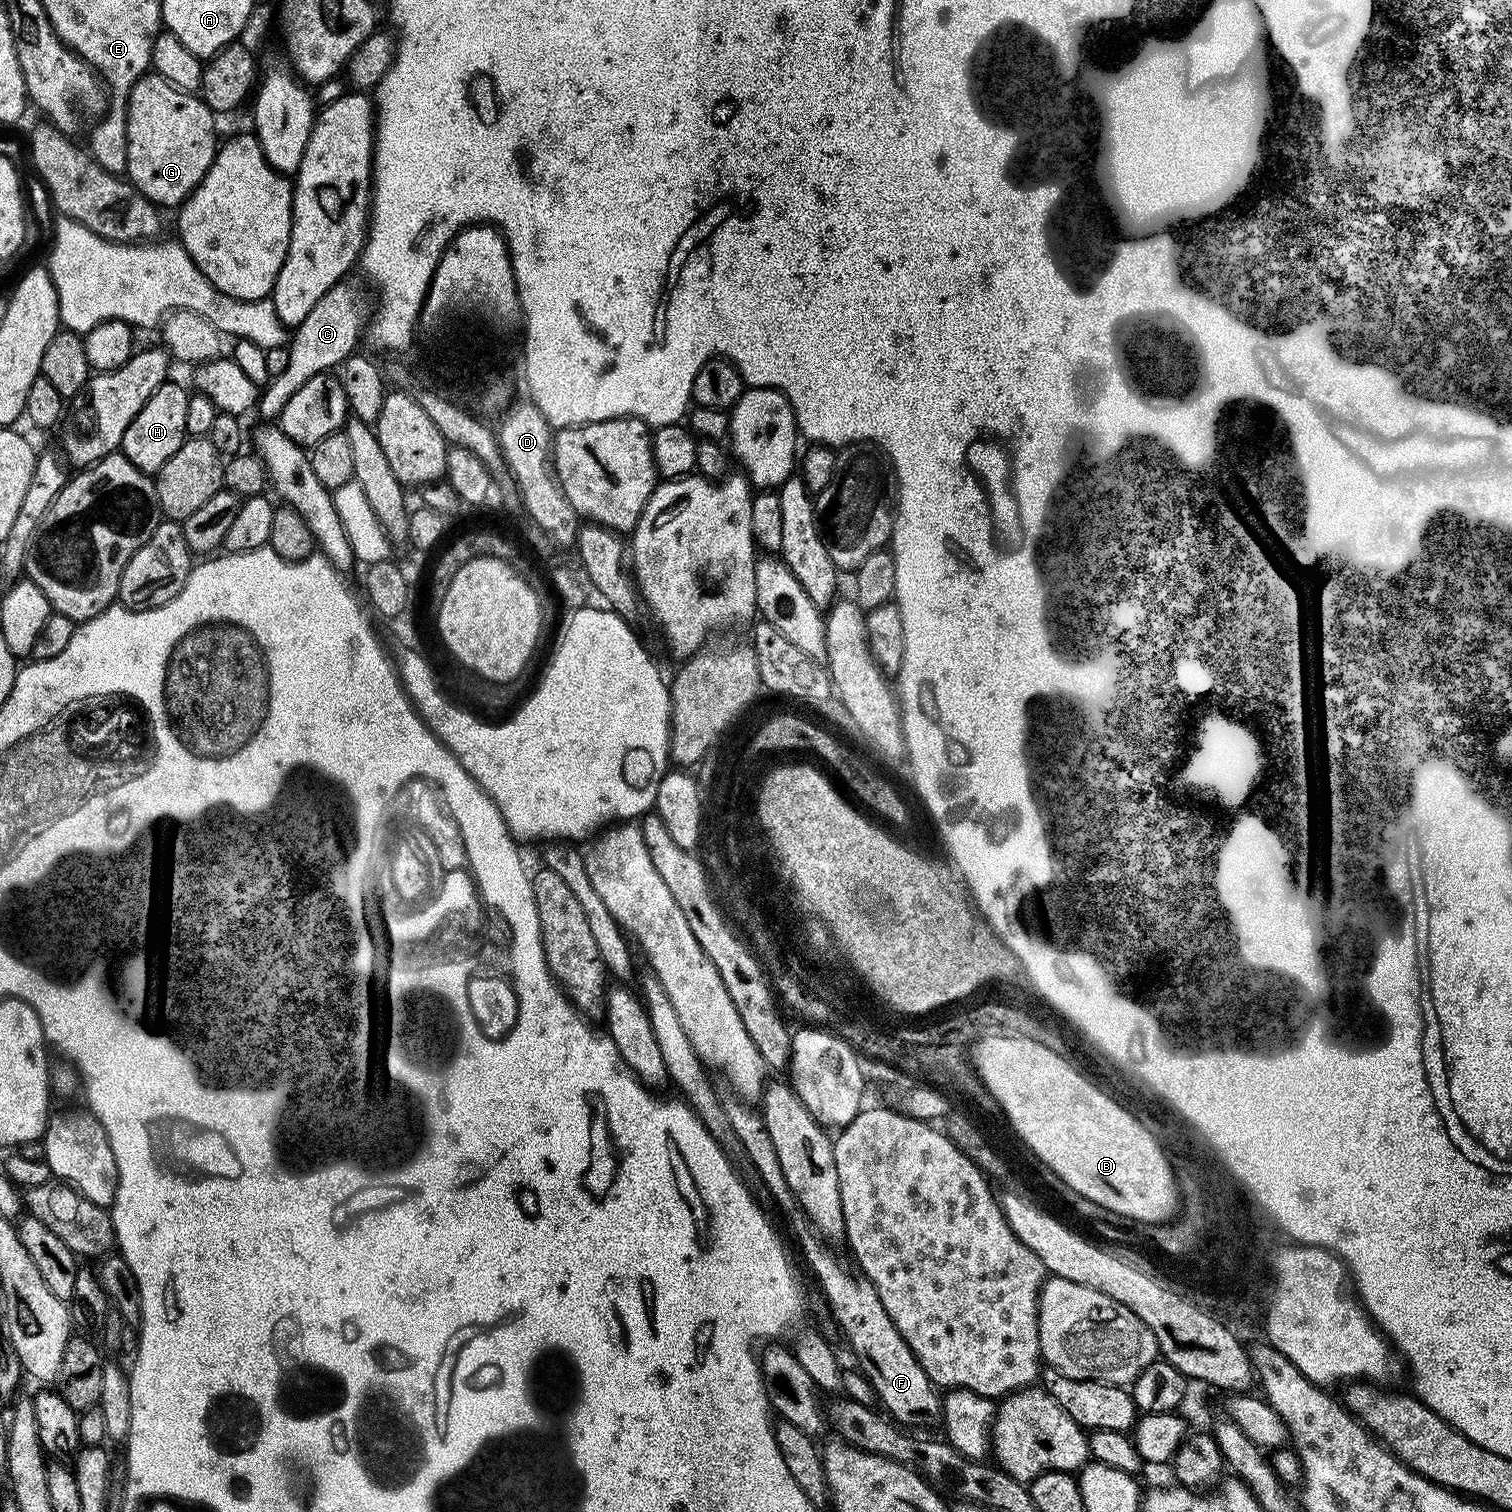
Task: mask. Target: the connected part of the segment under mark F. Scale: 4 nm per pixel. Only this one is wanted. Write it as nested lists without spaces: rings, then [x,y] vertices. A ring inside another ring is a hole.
[[[725,1095],[722,1100],[724,1109],[726,1110],[726,1118],[730,1118],[730,1126],[736,1135],[736,1143],[748,1155],[748,1160],[752,1163],[754,1171],[760,1175],[760,1180],[764,1183],[766,1191],[772,1195],[772,1200],[784,1212],[792,1212],[788,1216],[788,1220],[792,1223],[792,1232],[796,1235],[800,1242],[800,1250],[804,1254],[805,1260],[808,1262],[809,1268],[816,1275],[816,1280],[820,1283],[820,1288],[824,1291],[824,1296],[828,1299],[828,1308],[832,1311],[832,1316],[836,1319],[838,1327],[844,1331],[844,1336],[848,1339],[848,1344],[852,1347],[852,1352],[856,1355],[859,1371],[870,1382],[870,1386],[876,1391],[876,1399],[882,1405],[883,1411],[895,1423],[903,1426],[908,1430],[920,1430],[916,1428],[932,1428],[941,1423],[942,1420],[942,1396],[935,1384],[926,1374],[926,1370],[920,1365],[920,1359],[914,1354],[914,1350],[910,1350],[910,1346],[906,1342],[906,1338],[902,1338],[902,1334],[898,1334],[898,1326],[894,1326],[894,1322],[890,1322],[890,1314],[886,1314],[886,1306],[882,1306],[882,1298],[878,1298],[878,1290],[870,1281],[865,1280],[863,1275],[857,1274],[851,1267],[840,1261],[840,1256],[835,1252],[833,1245],[825,1240],[823,1236],[817,1232],[816,1227],[810,1222],[810,1218],[805,1212],[800,1211],[800,1203],[794,1194],[794,1190],[790,1190],[789,1183],[786,1182],[786,1174],[782,1174],[782,1162],[778,1162],[778,1150],[774,1150],[774,1142],[770,1142],[770,1134],[768,1127],[764,1121],[761,1109],[753,1106],[749,1101],[735,1095]]]

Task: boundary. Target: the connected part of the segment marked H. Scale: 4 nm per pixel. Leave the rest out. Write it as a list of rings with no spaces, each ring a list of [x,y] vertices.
[[[165,382],[146,398],[146,406],[134,414],[134,422],[126,426],[126,434],[122,438],[120,448],[124,457],[130,462],[134,462],[136,468],[142,471],[155,474],[162,466],[166,466],[166,461],[176,453],[178,446],[182,446],[188,431],[186,430],[186,402],[190,392],[180,384]]]

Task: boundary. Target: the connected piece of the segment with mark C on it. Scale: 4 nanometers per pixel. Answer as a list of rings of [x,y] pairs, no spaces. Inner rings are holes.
[[[341,282],[326,290],[326,294],[318,298],[314,310],[310,310],[310,314],[306,314],[306,318],[295,325],[287,345],[290,359],[286,362],[286,371],[271,377],[259,393],[258,413],[261,421],[275,421],[282,410],[286,410],[286,402],[290,402],[290,398],[294,398],[294,394],[298,394],[298,390],[310,382],[310,378],[339,369],[342,361],[357,351],[356,343],[360,336],[362,340],[370,320],[370,304],[368,308],[368,300],[358,285],[348,283]]]

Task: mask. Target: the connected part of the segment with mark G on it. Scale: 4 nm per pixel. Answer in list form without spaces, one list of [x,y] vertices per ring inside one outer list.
[[[155,74],[134,82],[127,109],[127,179],[153,204],[175,209],[198,187],[214,162],[217,117],[199,95],[178,90]]]

